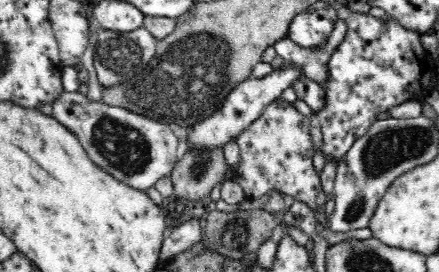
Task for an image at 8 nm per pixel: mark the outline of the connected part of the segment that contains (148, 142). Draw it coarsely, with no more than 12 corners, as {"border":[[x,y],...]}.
{"border":[[64,91],[55,119],[90,159],[144,192],[170,175],[179,139],[124,105]]}

